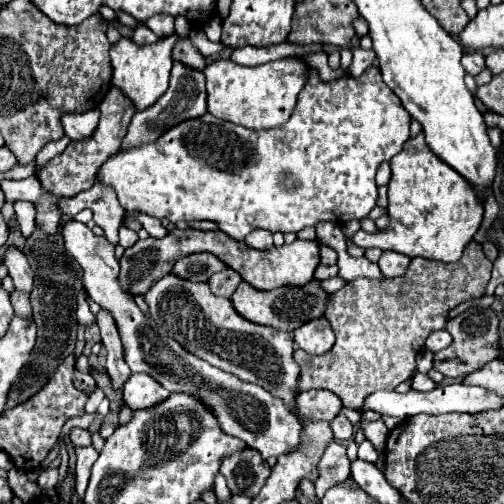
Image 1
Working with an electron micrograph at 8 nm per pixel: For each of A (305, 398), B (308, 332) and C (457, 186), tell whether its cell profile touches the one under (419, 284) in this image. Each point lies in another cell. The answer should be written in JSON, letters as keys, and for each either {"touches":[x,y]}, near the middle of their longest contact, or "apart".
{"A":{"touches":[325,389]},"B":{"touches":[326,351]},"C":{"touches":[443,261]}}

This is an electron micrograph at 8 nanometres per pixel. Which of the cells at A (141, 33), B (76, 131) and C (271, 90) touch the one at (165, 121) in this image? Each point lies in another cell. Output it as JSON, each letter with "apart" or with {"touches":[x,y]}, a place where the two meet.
{"A":"apart","B":"apart","C":{"touches":[205,91]}}

